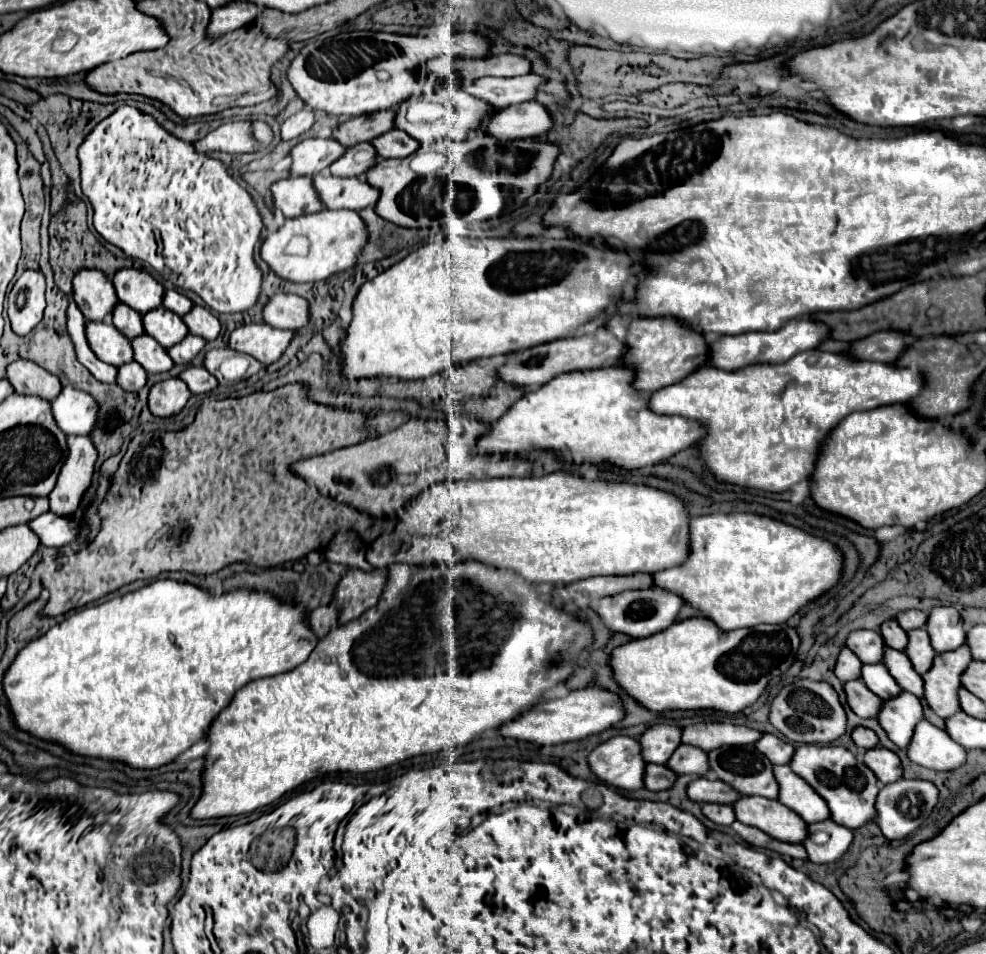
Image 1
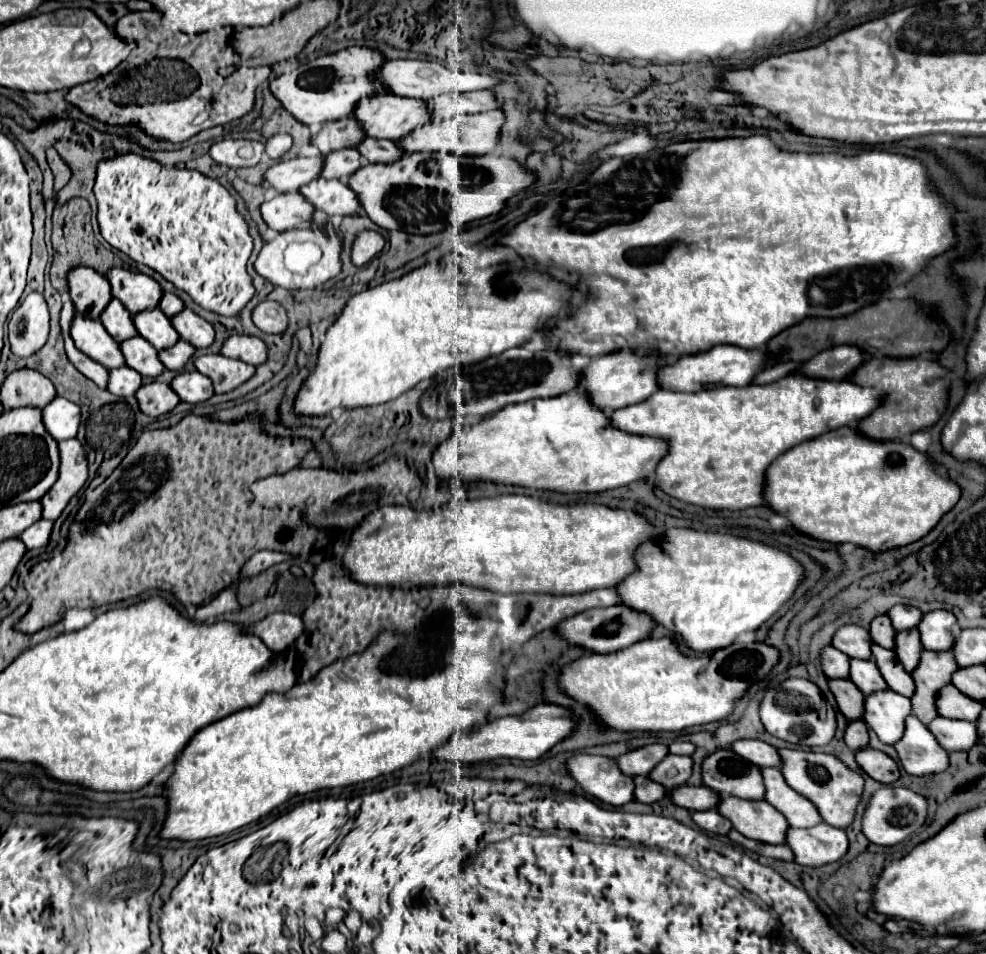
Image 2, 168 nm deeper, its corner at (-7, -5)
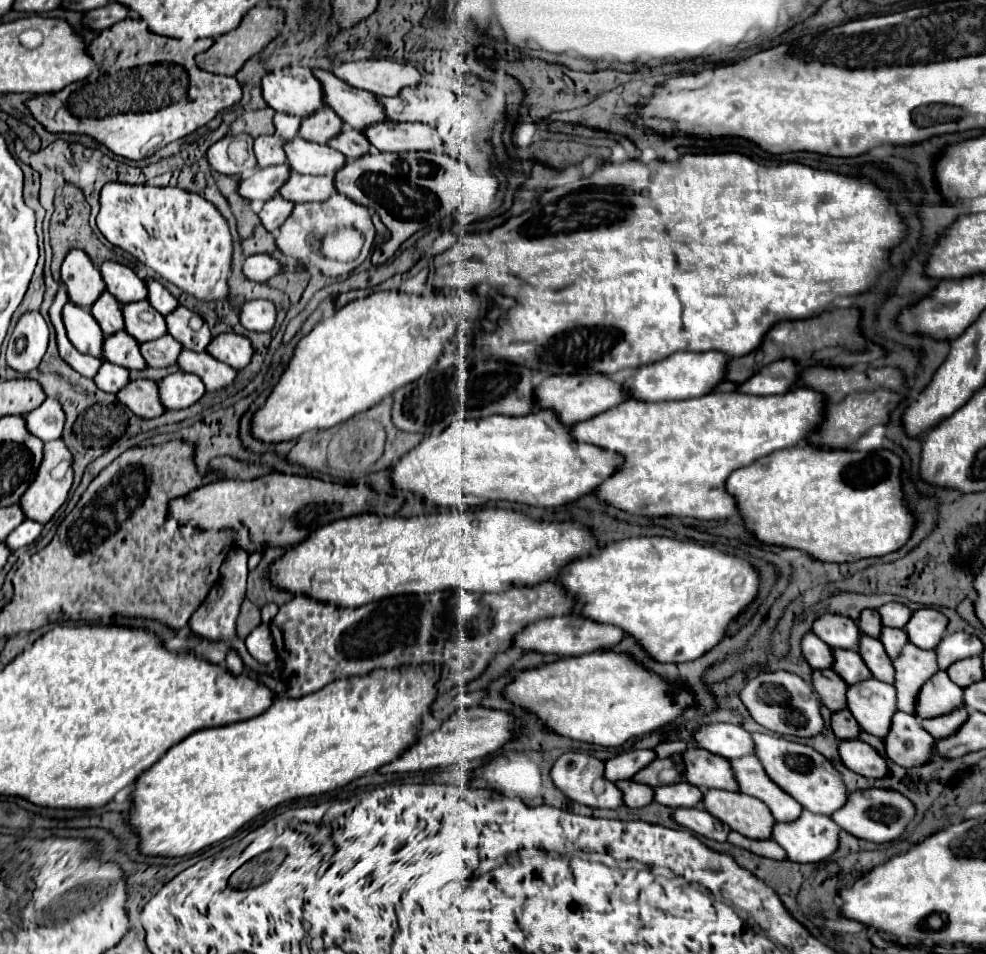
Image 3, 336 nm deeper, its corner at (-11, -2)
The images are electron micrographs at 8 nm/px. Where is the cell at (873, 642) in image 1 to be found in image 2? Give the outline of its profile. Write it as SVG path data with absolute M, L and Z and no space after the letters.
M842 625L834 637L832 637L832 647L840 649L848 657L854 659L870 659L872 657L872 639L868 631L860 625Z

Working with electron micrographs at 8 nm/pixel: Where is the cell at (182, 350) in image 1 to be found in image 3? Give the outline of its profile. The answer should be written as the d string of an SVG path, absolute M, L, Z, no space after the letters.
M170 334L142 344L142 356L150 368L164 368L176 364L176 356L180 356L180 352L182 344Z

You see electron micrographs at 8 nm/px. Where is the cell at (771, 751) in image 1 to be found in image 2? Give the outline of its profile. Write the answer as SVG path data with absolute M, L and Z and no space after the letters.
M738 739L730 745L730 749L740 755L742 759L748 759L750 763L756 763L758 767L780 767L780 757L776 755L776 749L764 741L758 739Z

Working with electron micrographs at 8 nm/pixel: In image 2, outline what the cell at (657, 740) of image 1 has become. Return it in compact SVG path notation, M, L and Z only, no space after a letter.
M646 745L618 757L618 769L628 777L648 775L668 755L666 745Z

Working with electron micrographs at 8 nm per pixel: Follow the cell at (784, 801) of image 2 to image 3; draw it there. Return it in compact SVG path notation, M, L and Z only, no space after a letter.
M756 756L736 758L730 764L734 768L740 792L762 800L776 816L776 822L792 822L796 816L800 816L804 808L796 804L796 800L790 798L788 792L784 792L776 782L770 780Z

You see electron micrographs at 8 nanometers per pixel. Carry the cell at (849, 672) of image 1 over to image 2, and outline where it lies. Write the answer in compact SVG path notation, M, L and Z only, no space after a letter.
M828 645L820 651L820 665L822 665L822 673L828 679L848 677L848 655L834 649L832 645Z

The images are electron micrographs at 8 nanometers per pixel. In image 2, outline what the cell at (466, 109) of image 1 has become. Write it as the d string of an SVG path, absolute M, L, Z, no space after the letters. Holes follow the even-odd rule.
M372 95L364 97L354 107L354 117L358 119L362 131L366 137L394 137L400 139L400 135L406 135L412 131L412 127L418 127L420 123L426 123L428 115L420 111L424 107L424 101L420 99L398 99L398 97L382 97ZM374 103L388 103L386 105L374 105ZM388 109L388 111L384 111Z

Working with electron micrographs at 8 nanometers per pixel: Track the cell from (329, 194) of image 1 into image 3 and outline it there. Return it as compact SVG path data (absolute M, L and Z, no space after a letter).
M292 172L288 182L280 188L280 194L290 202L322 202L336 194L336 186L332 176L304 176Z

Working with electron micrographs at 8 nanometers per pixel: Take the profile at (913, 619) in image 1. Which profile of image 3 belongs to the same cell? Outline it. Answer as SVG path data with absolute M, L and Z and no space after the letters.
M902 602L884 604L878 612L882 616L882 624L890 626L890 628L904 628L908 624L908 620L912 618L912 610Z

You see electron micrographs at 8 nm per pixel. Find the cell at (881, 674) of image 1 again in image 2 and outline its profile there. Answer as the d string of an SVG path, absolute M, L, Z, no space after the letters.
M850 659L850 681L864 695L868 695L868 691L880 691L880 687L888 687L880 679L880 671L876 671L876 665L872 663L872 659L868 659L868 661Z

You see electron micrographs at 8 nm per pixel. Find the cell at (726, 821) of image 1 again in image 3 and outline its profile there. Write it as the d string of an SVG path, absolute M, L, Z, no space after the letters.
M676 808L674 818L680 826L690 828L700 836L706 836L706 838L712 838L718 842L724 842L730 832L728 824L720 822L704 808Z

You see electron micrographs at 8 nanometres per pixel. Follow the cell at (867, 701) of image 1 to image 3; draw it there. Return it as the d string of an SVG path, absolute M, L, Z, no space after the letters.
M814 670L814 684L812 686L814 686L820 702L826 704L832 712L848 708L848 702L844 700L844 692L848 690L848 686L844 684L844 680L840 680L840 676L836 676L836 672Z

